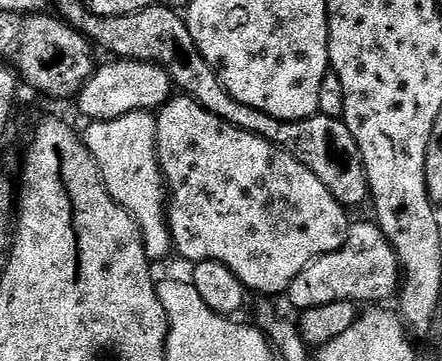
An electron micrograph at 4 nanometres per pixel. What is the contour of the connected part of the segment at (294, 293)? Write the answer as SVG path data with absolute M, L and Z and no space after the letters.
M353 223L348 230L344 245L325 256L319 256L294 282L288 287L286 299L296 307L296 310L326 306L326 302L342 302L351 300L357 305L372 306L377 302L388 302L397 295L402 283L400 259L392 248L392 243L380 229L379 224Z

